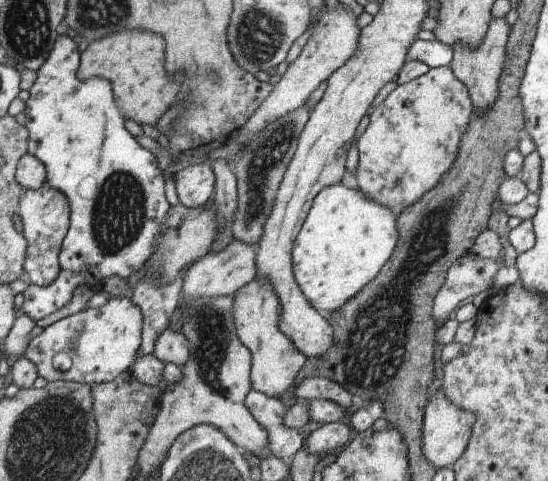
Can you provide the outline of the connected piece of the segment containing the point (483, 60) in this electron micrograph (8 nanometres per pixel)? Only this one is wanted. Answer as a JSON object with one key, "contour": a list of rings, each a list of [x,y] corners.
{"contour":[[[491,19],[486,28],[486,34],[478,42],[478,46],[466,46],[466,44],[452,44],[452,59],[447,65],[450,71],[468,90],[473,112],[486,114],[490,106],[494,104],[494,98],[498,96],[498,76],[504,67],[505,52],[509,26],[503,19]]]}

